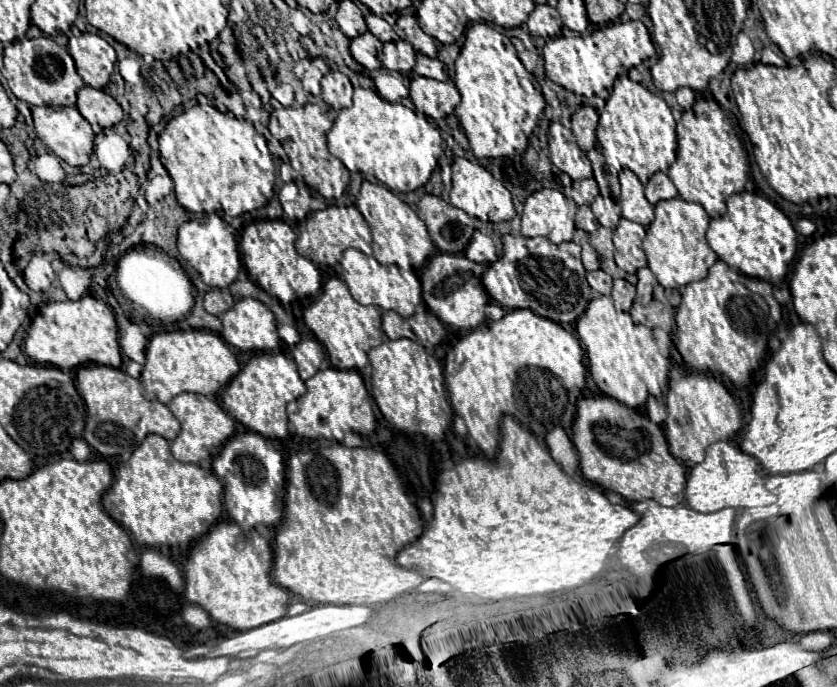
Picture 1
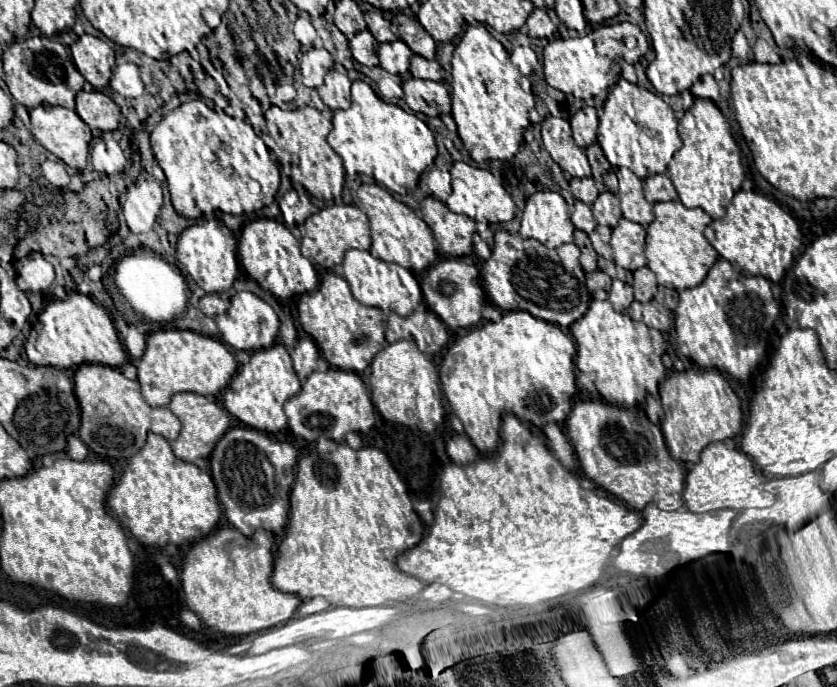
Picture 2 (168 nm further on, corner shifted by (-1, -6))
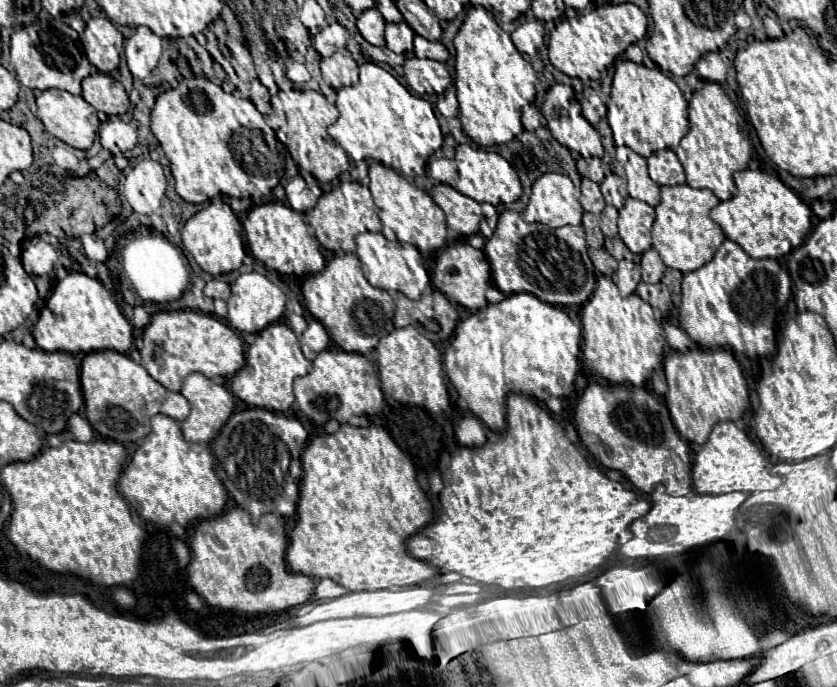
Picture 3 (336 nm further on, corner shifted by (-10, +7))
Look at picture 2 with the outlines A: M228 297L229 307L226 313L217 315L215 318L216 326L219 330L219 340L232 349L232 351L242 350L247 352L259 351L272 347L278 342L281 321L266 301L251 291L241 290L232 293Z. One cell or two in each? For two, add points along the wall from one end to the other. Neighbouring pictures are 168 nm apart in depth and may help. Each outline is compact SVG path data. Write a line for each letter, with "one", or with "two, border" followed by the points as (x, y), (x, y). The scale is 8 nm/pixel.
A: one

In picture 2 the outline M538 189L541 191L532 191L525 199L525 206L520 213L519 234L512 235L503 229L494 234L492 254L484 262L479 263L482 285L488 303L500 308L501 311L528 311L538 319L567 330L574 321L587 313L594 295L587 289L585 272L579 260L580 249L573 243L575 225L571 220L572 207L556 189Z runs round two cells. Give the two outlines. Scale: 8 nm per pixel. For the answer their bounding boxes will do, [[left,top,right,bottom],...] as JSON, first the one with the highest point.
[[520,189,575,249],[479,229,594,330]]

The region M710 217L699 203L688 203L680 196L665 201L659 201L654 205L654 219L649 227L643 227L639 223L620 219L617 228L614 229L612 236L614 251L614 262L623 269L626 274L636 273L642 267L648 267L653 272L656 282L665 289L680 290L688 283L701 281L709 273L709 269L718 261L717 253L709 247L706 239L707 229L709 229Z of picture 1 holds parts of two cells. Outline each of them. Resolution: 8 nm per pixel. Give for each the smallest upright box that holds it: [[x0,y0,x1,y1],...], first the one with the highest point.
[[643,196,718,290],[612,219,648,274]]

